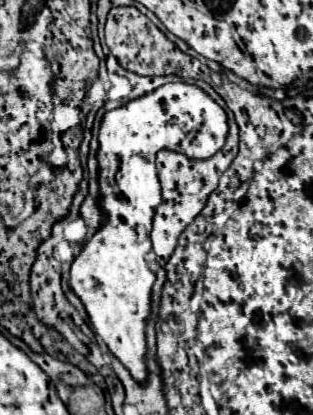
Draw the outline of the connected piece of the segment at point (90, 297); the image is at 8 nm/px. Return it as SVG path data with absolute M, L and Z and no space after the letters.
M178 81L163 84L157 90L127 102L105 114L99 128L99 172L101 172L101 206L107 210L107 222L95 232L91 240L85 242L81 254L71 264L71 288L85 304L93 330L103 338L107 348L125 364L133 380L141 386L147 384L147 340L145 328L151 316L151 288L155 284L155 274L149 268L145 256L151 250L151 224L157 206L161 204L161 184L155 170L155 154L159 150L181 152L187 158L205 160L217 154L227 138L227 114L211 100L201 88Z

